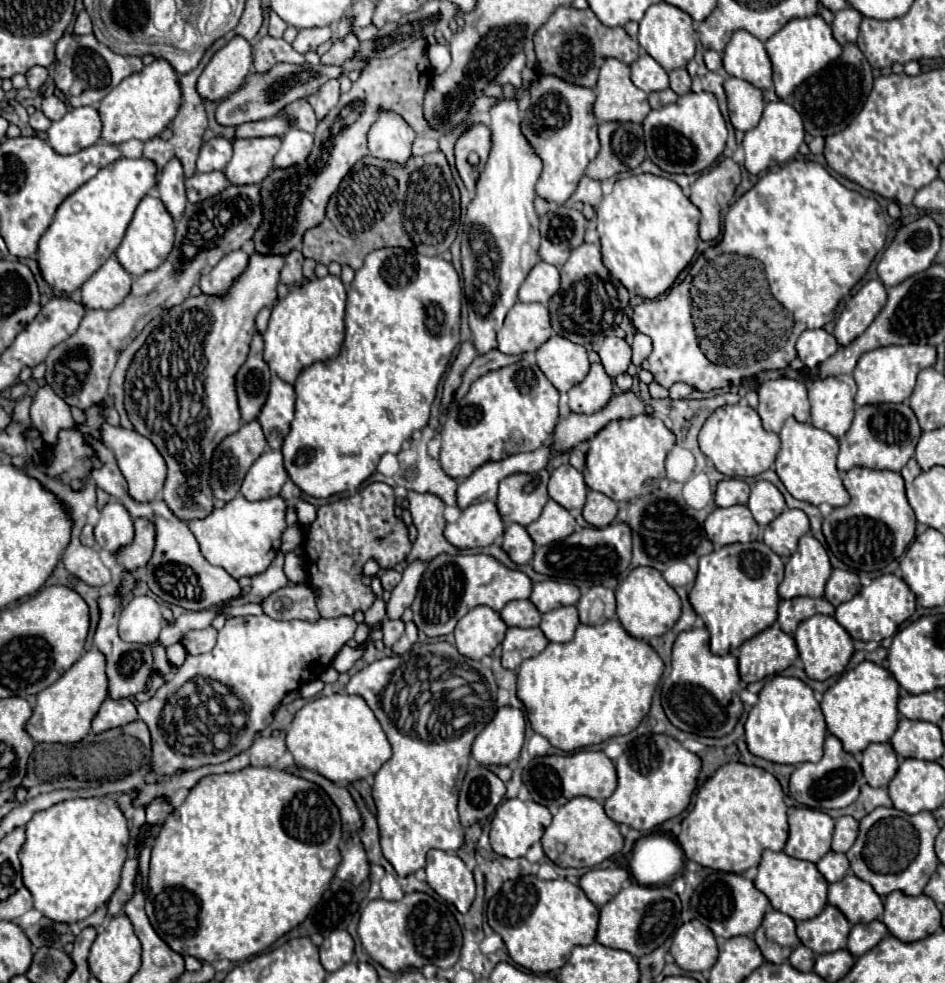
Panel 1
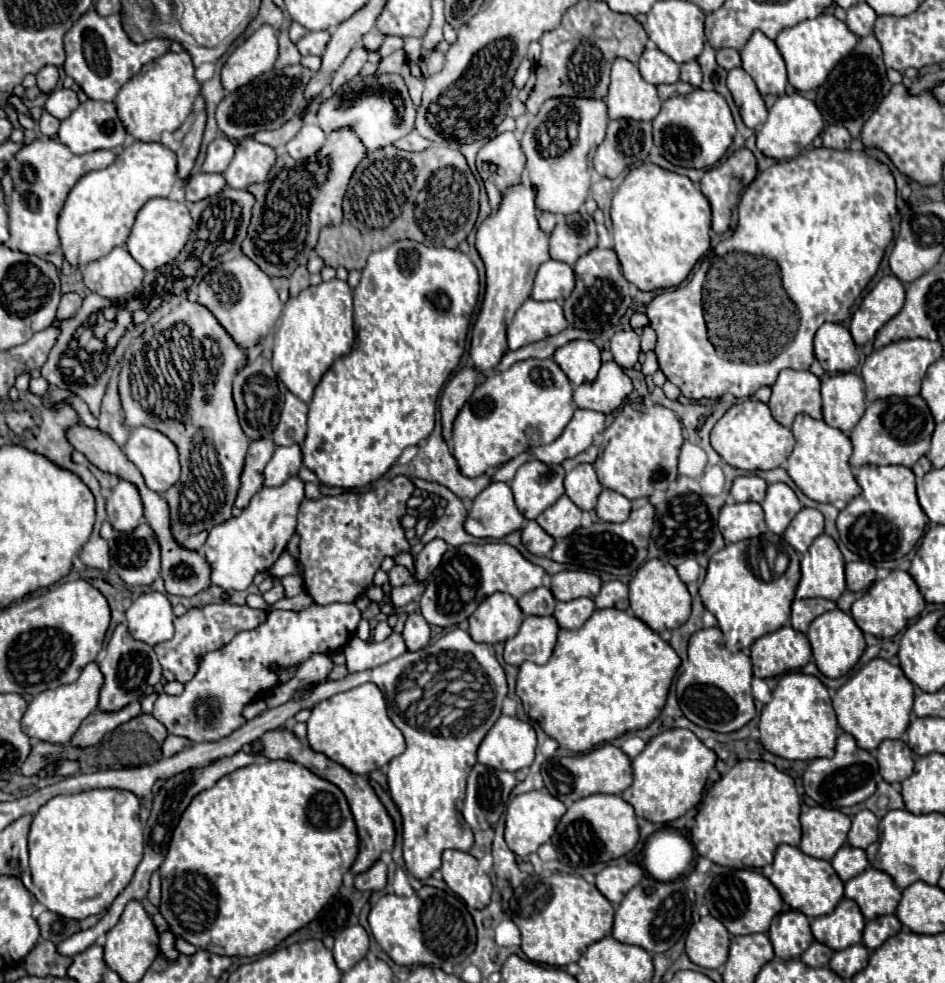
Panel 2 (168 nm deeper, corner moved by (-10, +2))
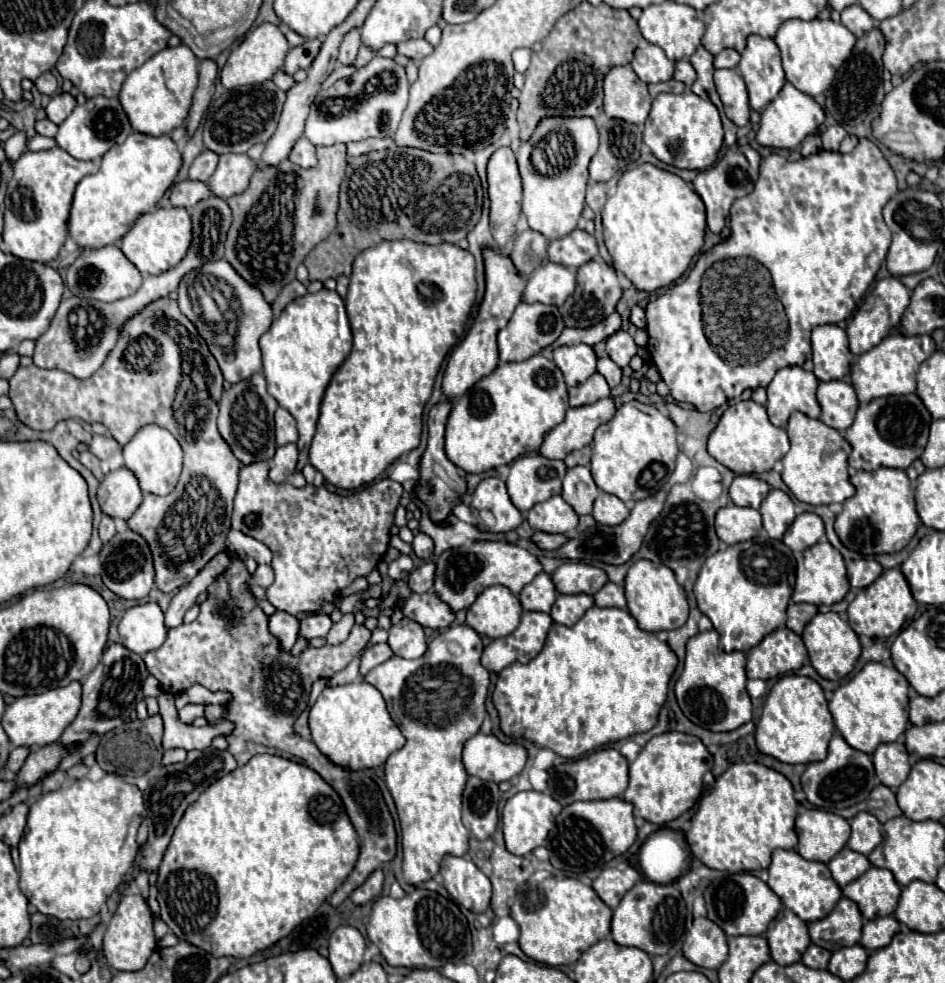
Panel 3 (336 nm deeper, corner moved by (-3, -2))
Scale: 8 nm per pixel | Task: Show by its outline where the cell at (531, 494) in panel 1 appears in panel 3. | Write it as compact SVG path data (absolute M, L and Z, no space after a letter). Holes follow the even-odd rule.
M540 454L520 456L510 464L506 488L512 504L526 514L532 506L562 492L566 466L562 460L548 460Z

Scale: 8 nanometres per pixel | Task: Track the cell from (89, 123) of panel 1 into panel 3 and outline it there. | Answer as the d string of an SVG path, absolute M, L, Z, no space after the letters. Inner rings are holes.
M96 96L74 108L74 112L58 126L58 134L54 140L62 150L78 160L100 160L118 140L124 142L128 134L132 134L132 128L120 102L116 98L108 100L104 96Z

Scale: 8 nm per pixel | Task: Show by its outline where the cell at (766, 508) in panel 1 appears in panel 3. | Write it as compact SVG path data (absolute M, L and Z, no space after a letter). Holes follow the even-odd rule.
M772 488L764 498L764 502L760 504L760 514L768 536L782 538L786 528L792 524L796 510L794 510L794 502L786 492Z

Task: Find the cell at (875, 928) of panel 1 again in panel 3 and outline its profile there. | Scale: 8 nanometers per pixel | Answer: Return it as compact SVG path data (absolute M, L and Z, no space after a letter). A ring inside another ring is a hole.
M884 916L884 918L870 920L862 928L860 946L864 946L866 950L884 948L884 946L888 946L888 942L892 940L892 936L898 932L898 928L900 928L900 924L892 916Z

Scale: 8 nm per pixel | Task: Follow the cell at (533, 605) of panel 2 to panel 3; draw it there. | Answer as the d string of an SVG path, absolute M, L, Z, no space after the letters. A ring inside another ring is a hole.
M538 574L524 590L520 592L520 604L524 610L532 612L548 612L552 608L552 602L556 600L556 588L548 574Z

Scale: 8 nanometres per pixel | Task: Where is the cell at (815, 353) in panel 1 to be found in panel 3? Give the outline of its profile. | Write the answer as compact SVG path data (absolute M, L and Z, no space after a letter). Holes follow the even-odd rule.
M824 324L812 330L812 362L818 380L842 380L850 372L852 358L848 336L842 328Z

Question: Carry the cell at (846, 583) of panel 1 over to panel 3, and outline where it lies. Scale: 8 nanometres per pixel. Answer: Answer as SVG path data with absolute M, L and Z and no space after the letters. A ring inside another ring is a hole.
M852 560L848 564L848 582L852 590L862 590L870 586L878 576L882 574L882 568L876 560Z

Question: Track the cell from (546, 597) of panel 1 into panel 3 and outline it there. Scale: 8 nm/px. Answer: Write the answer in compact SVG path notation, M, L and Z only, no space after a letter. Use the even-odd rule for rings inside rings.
M564 562L552 574L552 582L558 594L588 594L594 596L606 582L606 572L588 564Z

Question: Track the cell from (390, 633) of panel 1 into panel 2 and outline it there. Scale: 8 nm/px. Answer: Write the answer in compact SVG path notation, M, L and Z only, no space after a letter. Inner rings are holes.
M391 634L385 642L373 642L367 644L363 640L359 640L357 636L353 636L343 652L347 656L347 668L349 672L359 672L359 670L369 670L375 666L381 666L397 656L401 656L405 652L405 642L401 638L401 634Z

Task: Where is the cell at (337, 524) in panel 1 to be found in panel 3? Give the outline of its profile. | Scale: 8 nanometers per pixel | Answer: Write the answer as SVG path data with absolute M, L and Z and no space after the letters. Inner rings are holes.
M252 462L252 466L242 466L240 486L234 498L232 528L264 542L272 550L272 568L276 580L266 588L266 598L276 610L288 614L320 612L322 604L334 602L336 592L348 588L358 576L366 578L382 560L390 546L390 528L394 524L394 514L404 488L402 484L384 478L366 486L364 490L358 490L356 494L340 496L328 492L324 486L316 488L308 484L306 488L294 488L288 482L274 484L268 480L268 468L268 462Z

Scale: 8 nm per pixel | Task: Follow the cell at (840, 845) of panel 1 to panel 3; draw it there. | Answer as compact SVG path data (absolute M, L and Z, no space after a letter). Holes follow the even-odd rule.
M860 812L850 820L852 834L848 848L868 856L882 842L882 824L868 812Z

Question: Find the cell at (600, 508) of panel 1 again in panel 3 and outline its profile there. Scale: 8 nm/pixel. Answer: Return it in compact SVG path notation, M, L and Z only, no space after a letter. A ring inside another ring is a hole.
M600 492L600 496L594 502L592 516L600 524L618 526L620 522L624 522L624 518L628 518L628 514L630 514L630 510L626 508L626 504L620 498L612 496L612 494Z

